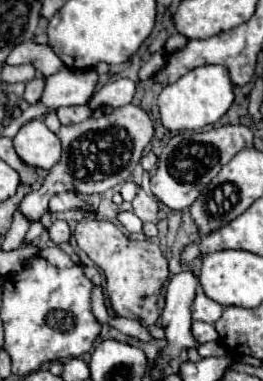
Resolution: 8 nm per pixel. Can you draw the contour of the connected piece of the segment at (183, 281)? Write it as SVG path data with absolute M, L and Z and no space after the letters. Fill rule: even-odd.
M182 271L174 275L166 289L166 307L162 313L162 325L166 331L168 347L162 355L162 365L166 359L182 349L197 347L200 344L192 337L192 315L190 307L196 297L198 275L192 271Z

